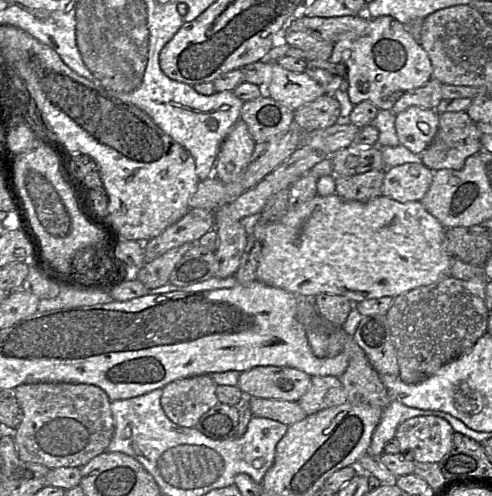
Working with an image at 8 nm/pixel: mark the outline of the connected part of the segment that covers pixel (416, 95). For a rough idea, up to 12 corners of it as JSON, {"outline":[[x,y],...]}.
{"outline":[[440,81],[402,94],[390,110],[411,106],[436,109],[443,100]]}

